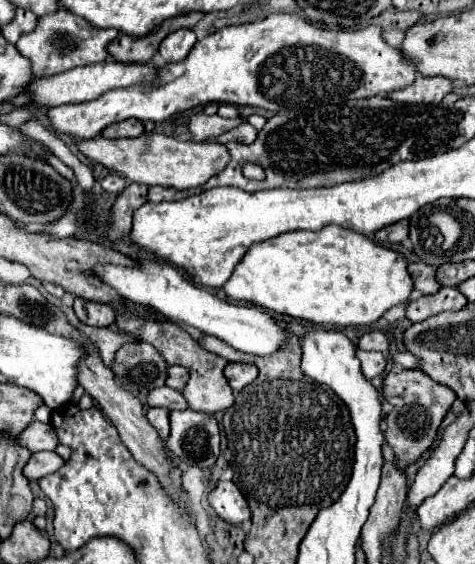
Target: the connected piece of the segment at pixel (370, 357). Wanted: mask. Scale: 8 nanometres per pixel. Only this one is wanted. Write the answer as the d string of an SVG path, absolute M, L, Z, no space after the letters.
M355 346L355 348L357 348L357 358L361 362L361 372L367 380L373 380L375 376L379 376L385 370L387 358L381 352L365 352L359 346Z

